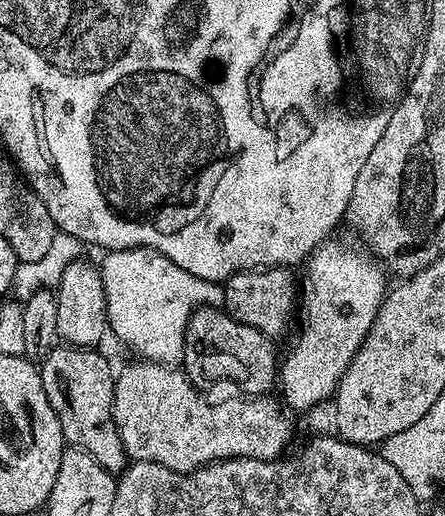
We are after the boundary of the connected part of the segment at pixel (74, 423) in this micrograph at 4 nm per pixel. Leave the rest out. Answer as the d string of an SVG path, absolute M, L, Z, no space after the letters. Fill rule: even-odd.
M58 344L47 357L40 359L39 369L43 392L47 392L47 400L59 420L66 443L87 452L95 464L117 476L127 465L127 455L113 419L115 369L99 351L97 348Z

